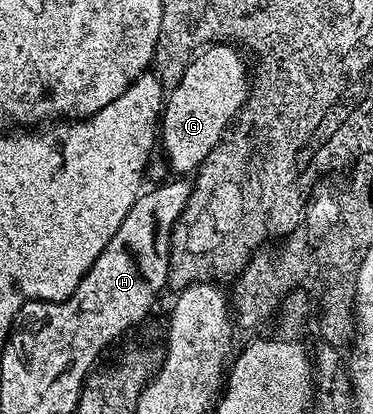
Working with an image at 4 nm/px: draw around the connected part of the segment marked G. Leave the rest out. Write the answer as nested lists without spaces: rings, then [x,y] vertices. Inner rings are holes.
[[[226,42],[204,47],[187,65],[183,77],[166,93],[161,113],[161,152],[163,148],[168,166],[175,171],[172,173],[191,174],[198,170],[220,140],[224,139],[225,133],[247,103],[249,64],[239,57],[239,50]]]

